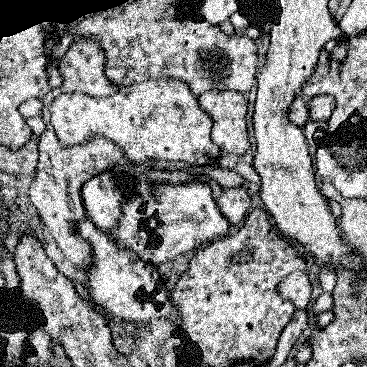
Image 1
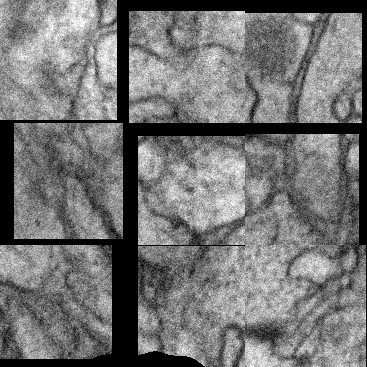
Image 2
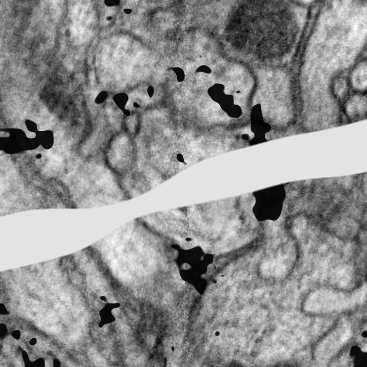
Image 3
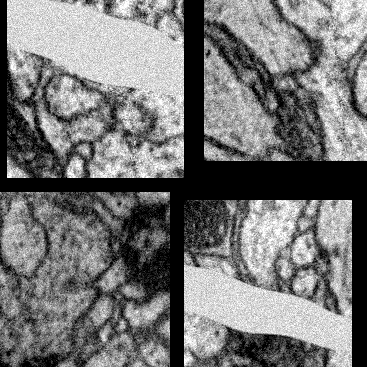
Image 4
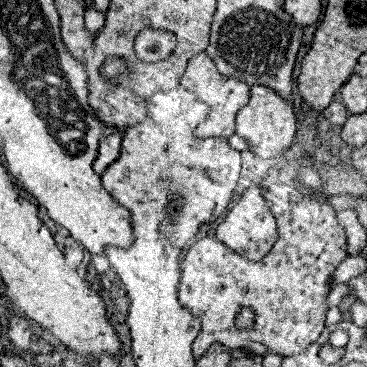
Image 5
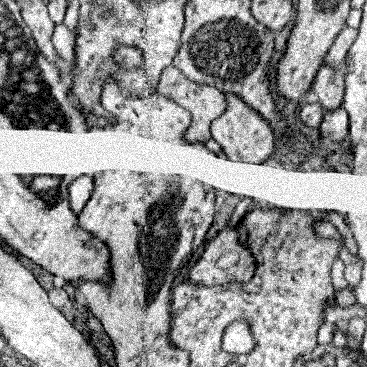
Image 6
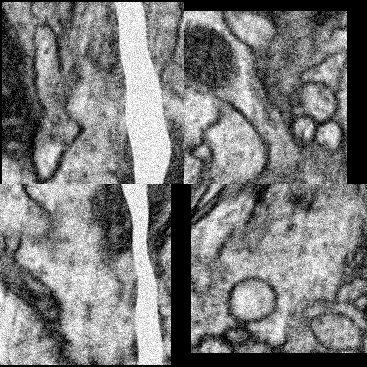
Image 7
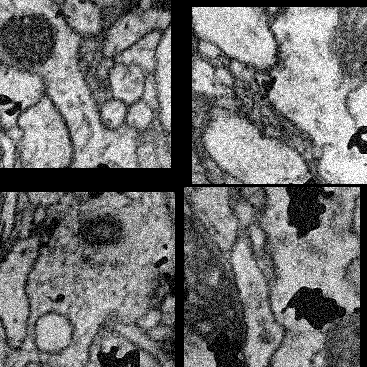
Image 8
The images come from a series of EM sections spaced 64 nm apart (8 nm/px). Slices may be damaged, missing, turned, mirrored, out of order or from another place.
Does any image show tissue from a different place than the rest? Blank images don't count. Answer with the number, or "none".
none

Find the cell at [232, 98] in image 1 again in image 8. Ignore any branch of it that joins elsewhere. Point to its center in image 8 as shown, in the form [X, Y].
[47, 146]

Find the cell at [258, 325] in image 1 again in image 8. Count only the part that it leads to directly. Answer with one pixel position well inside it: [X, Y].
[107, 257]

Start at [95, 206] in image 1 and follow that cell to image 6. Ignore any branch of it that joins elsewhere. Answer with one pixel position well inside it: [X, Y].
[83, 187]

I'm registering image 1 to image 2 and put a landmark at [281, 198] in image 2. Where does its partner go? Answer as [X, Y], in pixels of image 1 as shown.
[257, 216]

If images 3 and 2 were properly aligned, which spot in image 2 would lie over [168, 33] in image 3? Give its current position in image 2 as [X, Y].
[184, 50]

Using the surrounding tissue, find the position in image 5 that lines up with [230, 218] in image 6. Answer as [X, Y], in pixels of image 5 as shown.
[254, 185]

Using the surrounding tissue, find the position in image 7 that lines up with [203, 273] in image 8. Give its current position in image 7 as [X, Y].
[6, 70]

